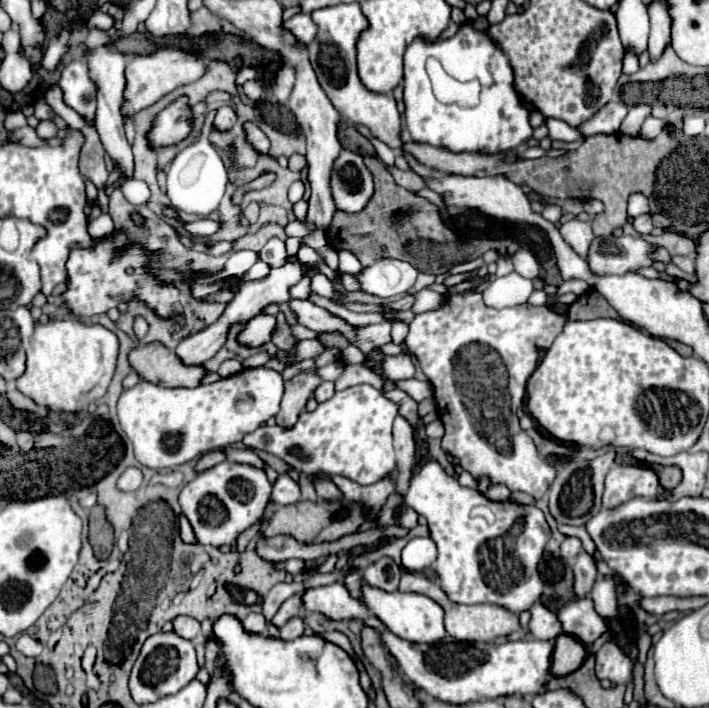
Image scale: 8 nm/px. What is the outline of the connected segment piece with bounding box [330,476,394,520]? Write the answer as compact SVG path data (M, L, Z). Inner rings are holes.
M331 476L330 480L342 490L344 498L348 500L354 500L358 504L366 504L366 518L368 520L374 520L382 506L386 504L388 496L394 494L394 482L390 478L384 478L376 484L370 484L370 486L360 486L344 476Z

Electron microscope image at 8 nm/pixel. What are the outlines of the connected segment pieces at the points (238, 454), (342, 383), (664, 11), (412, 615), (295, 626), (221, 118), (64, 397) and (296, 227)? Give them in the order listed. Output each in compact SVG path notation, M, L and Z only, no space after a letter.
M226 448L224 450L228 454L228 458L234 462L244 462L244 464L250 464L250 466L258 466L258 468L264 468L264 460L254 452L254 450L230 450Z
M356 364L356 366L346 366L342 376L336 380L336 390L344 390L348 386L354 384L364 384L364 366Z
M652 2L648 4L650 14L650 38L648 38L648 52L650 58L658 58L662 50L670 44L670 16L666 4Z
M364 584L362 600L386 624L386 628L390 632L394 632L396 636L400 636L404 640L418 642L418 644L434 644L434 642L438 642L438 640L442 640L446 636L442 606L434 604L434 600L430 600L424 594L384 592L384 590L378 590L378 588L372 588L372 586Z
M292 618L292 620L288 620L288 622L280 628L280 638L282 638L282 640L294 640L294 638L302 636L302 632L304 632L304 622L302 622L302 618Z
M222 106L216 116L214 116L214 130L218 132L228 132L236 122L236 112L228 106Z
M80 320L38 322L30 352L26 352L26 372L14 384L16 390L50 412L82 414L106 394L116 368L116 354L118 338L100 324L84 326Z
M297 220L288 222L288 226L284 228L285 233L288 237L303 237L310 232L310 234L315 232L314 225L304 224Z

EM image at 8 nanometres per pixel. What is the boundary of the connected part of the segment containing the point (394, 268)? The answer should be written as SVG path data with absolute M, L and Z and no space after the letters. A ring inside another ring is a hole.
M392 258L378 260L376 264L364 268L362 274L358 274L362 290L380 298L404 296L414 286L416 278L418 270L412 264Z

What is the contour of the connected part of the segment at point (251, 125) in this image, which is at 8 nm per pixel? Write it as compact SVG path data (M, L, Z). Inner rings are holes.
M244 122L244 132L246 132L246 140L250 142L250 146L260 152L266 154L270 150L270 140L268 136L260 130L260 126L256 122Z

